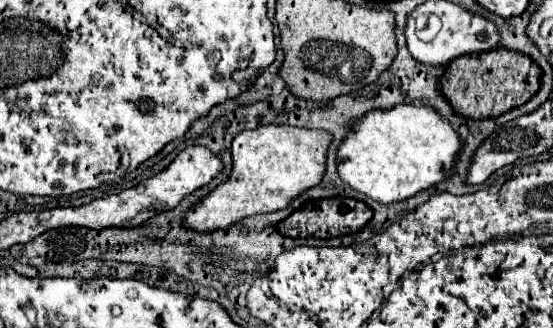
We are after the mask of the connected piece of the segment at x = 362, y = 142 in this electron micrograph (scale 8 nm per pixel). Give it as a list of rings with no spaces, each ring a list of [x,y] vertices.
[[[396,105],[392,109],[372,109],[352,123],[344,141],[336,153],[336,165],[340,179],[354,191],[372,197],[378,203],[396,203],[416,195],[440,183],[454,167],[454,157],[460,151],[460,137],[436,111],[430,107],[416,105]]]

